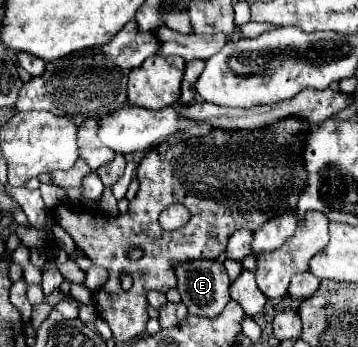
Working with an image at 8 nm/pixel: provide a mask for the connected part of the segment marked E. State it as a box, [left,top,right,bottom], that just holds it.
[176,258,230,318]

